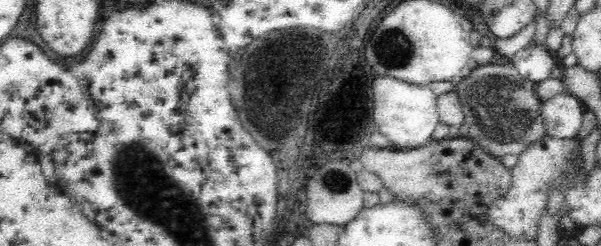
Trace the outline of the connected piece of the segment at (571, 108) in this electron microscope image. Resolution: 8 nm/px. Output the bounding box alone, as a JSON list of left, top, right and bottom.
[541,92,585,139]

